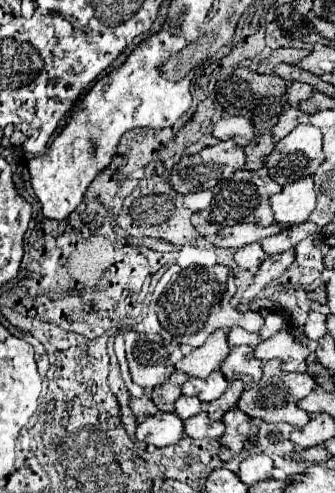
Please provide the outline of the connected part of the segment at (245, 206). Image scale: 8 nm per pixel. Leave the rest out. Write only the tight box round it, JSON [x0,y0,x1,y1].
[211,171,281,225]

